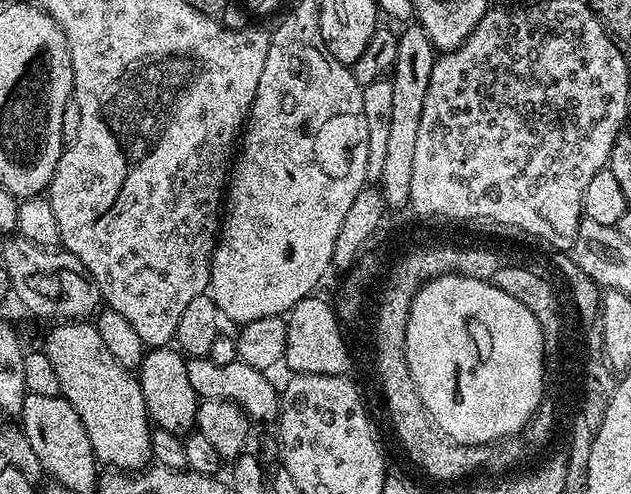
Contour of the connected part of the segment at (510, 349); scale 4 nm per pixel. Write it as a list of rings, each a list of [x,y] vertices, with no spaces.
[[[449,273],[443,277],[432,277],[412,299],[411,313],[407,321],[407,343],[406,353],[408,366],[414,365],[414,377],[416,387],[421,388],[424,404],[430,405],[434,417],[442,421],[442,430],[446,429],[444,435],[457,441],[460,445],[484,445],[489,446],[493,442],[501,441],[502,438],[511,437],[521,433],[518,425],[530,417],[530,409],[534,409],[534,401],[538,401],[538,373],[542,373],[542,336],[540,336],[540,323],[520,299],[512,299],[508,291],[500,291],[489,280],[481,281],[478,275],[462,277],[458,273]]]

